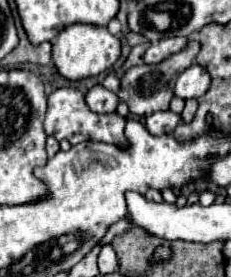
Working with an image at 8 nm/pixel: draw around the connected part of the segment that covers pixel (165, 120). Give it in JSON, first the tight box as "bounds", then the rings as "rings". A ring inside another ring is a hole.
{"bounds":[146,110,182,136],"rings":[[[164,110],[164,112],[154,112],[152,116],[146,118],[146,128],[150,130],[150,134],[158,136],[158,134],[170,134],[178,122],[182,120],[180,114],[172,112],[172,110]]]}

